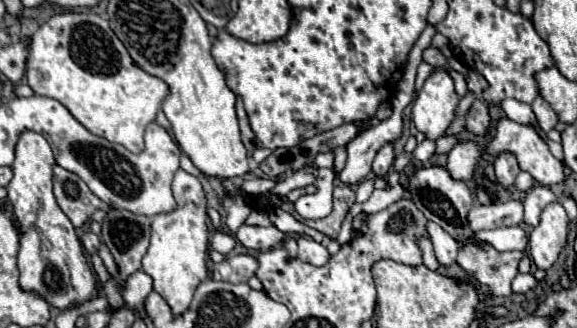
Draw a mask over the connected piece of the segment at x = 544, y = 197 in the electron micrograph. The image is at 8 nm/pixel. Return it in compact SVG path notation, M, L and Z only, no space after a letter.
M542 184L532 186L524 198L524 224L536 226L544 206L554 200L556 200L556 196L552 194L552 190L548 186L542 186Z

